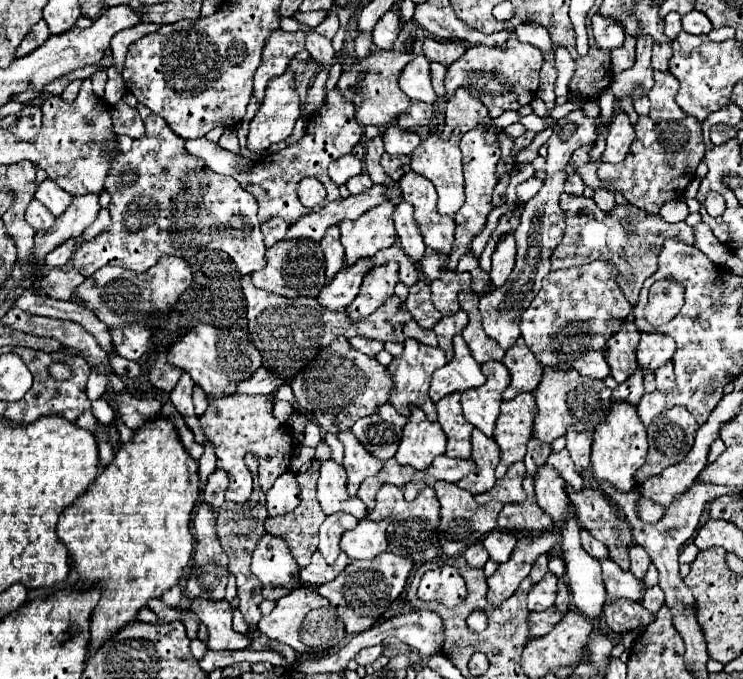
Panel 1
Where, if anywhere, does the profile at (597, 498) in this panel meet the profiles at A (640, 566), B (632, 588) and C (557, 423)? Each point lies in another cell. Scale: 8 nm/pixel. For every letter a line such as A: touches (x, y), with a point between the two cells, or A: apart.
A: touches (628, 555)
B: touches (618, 564)
C: apart

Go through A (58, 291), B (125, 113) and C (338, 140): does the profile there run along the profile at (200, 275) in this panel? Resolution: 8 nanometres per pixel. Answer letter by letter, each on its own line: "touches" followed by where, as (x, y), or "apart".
A: touches (79, 271)
B: touches (144, 131)
C: touches (252, 195)

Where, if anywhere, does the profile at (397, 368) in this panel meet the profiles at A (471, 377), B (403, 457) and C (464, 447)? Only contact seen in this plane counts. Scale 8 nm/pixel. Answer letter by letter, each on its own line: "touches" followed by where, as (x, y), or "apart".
A: touches (430, 382)
B: touches (423, 412)
C: touches (436, 412)

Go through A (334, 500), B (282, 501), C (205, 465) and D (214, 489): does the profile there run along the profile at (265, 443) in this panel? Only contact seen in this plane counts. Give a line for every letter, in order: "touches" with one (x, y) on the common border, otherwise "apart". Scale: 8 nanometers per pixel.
A: apart
B: touches (276, 479)
C: touches (213, 449)
D: touches (228, 479)

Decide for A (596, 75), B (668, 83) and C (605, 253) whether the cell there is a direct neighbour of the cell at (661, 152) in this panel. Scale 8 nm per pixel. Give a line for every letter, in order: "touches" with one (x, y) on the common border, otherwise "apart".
A: apart
B: touches (665, 119)
C: touches (642, 209)

